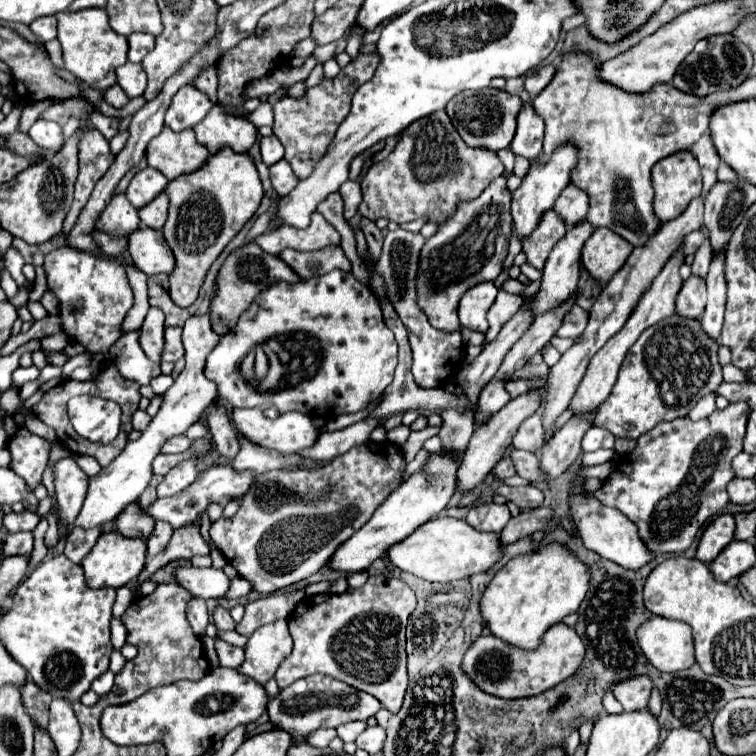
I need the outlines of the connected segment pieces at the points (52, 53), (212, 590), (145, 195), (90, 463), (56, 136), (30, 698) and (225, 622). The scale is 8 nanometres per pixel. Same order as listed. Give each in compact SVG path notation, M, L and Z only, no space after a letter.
M51 40L45 44L47 52L49 52L49 58L51 62L57 66L57 68L63 68L63 62L61 62L61 48L59 48L59 42L57 40Z
M192 565L177 570L177 580L181 586L193 592L195 598L205 598L205 600L223 598L227 594L227 588L231 586L231 580L225 576L223 570L193 568Z
M147 166L131 178L131 184L129 184L125 196L135 208L143 208L149 200L153 200L159 192L163 192L165 186L167 186L167 178L161 172L151 170Z
M79 456L79 468L81 468L89 478L95 476L95 474L101 470L99 462L97 462L95 458L91 458L91 456Z
M37 120L31 130L29 130L31 140L47 150L57 150L63 146L63 136L61 136L61 126L55 122L47 120Z
M29 680L21 688L21 700L23 700L23 706L25 706L27 714L35 722L35 726L41 728L41 730L47 730L47 712L49 712L49 704L51 704L53 698L47 696L47 692L43 692L39 686L35 686Z
M217 606L215 614L213 614L213 624L215 624L217 630L235 630L235 626L237 626L237 624L233 622L229 610L225 610L225 608L221 608L221 606Z

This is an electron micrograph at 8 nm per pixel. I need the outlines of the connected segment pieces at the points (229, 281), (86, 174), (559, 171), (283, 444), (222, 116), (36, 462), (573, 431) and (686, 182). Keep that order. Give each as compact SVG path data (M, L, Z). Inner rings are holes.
M255 242L235 248L225 258L225 262L219 268L219 274L215 278L215 294L213 294L213 302L211 302L211 310L209 310L213 330L219 336L227 334L235 326L235 320L241 316L241 312L247 308L247 304L251 304L251 300L263 288L267 288L275 282L297 282L297 280L299 280L299 276L279 256L267 254Z
M89 128L79 142L79 176L75 182L75 202L69 210L73 218L77 218L77 214L83 210L93 192L93 186L109 170L111 162L113 154L109 150L109 142L99 130Z
M563 144L563 146L555 148L555 152L543 164L539 160L531 160L529 172L525 174L521 186L511 194L511 214L513 214L513 222L515 222L519 238L529 236L535 230L539 216L543 212L547 212L549 208L553 208L553 204L559 198L559 194L563 192L563 188L571 182L571 170L575 166L577 166L577 148L573 144Z
M235 408L233 410L233 424L235 424L237 432L247 436L251 442L263 444L265 448L271 448L271 450L277 450L283 454L299 454L301 450L311 448L319 436L319 430L313 426L311 418L303 416L299 412L287 412L275 420L269 420L263 416L263 412L259 412L259 408L253 408L253 410Z
M213 106L193 130L199 144L209 152L217 152L223 146L231 146L235 152L247 152L257 140L257 128L247 118L225 114L219 106Z
M21 428L15 438L7 444L11 452L11 470L15 470L29 486L41 482L41 474L47 468L51 442L31 434L27 428Z
M597 410L587 412L583 416L573 416L561 430L555 432L551 444L541 450L541 468L555 480L563 474L581 454L581 440L585 432L593 426Z
M687 150L675 152L675 154L659 160L653 168L651 180L653 180L653 188L655 188L653 208L655 208L661 222L677 218L687 208L687 204L691 200L701 196L701 166L699 166L697 158Z

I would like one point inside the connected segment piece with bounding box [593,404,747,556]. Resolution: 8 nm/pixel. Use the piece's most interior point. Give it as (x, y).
(675, 479)

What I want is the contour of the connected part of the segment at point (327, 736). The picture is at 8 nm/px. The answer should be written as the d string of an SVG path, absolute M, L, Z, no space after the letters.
M321 728L319 732L313 732L305 742L313 744L313 746L319 746L319 748L327 748L329 742L331 742L335 736L337 736L335 730L331 730L331 728Z

